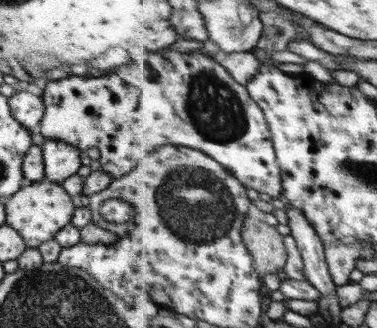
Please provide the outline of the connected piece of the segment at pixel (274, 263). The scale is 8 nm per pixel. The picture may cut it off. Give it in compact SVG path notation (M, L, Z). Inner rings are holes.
M246 218L242 237L254 257L258 273L277 274L278 270L285 270L289 257L286 236L280 234L274 226L256 218Z

